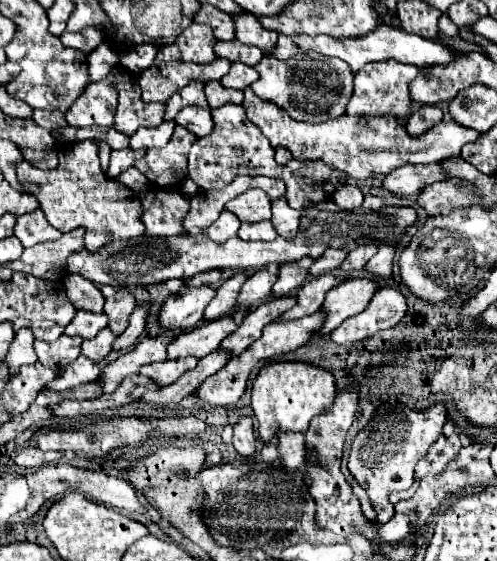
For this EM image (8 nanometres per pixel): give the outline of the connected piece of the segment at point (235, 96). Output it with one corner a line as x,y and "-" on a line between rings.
208,81
206,85
204,85
204,93
206,93
206,101
208,101
208,105
212,107
212,109
216,109
216,107
222,107
222,105
226,105
226,103
236,103
236,105
240,105
242,103
242,91
238,91
238,89
224,89
222,85
220,85
220,81

